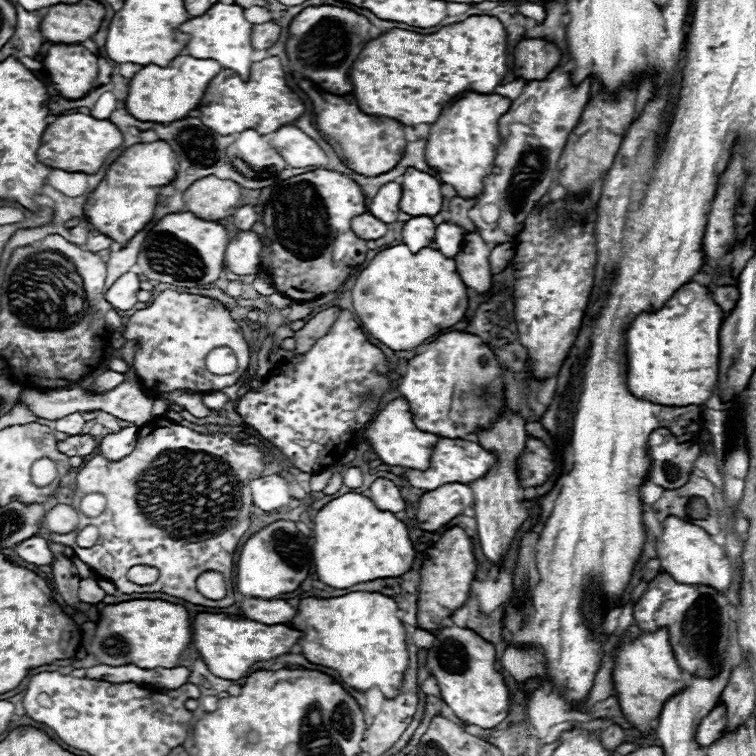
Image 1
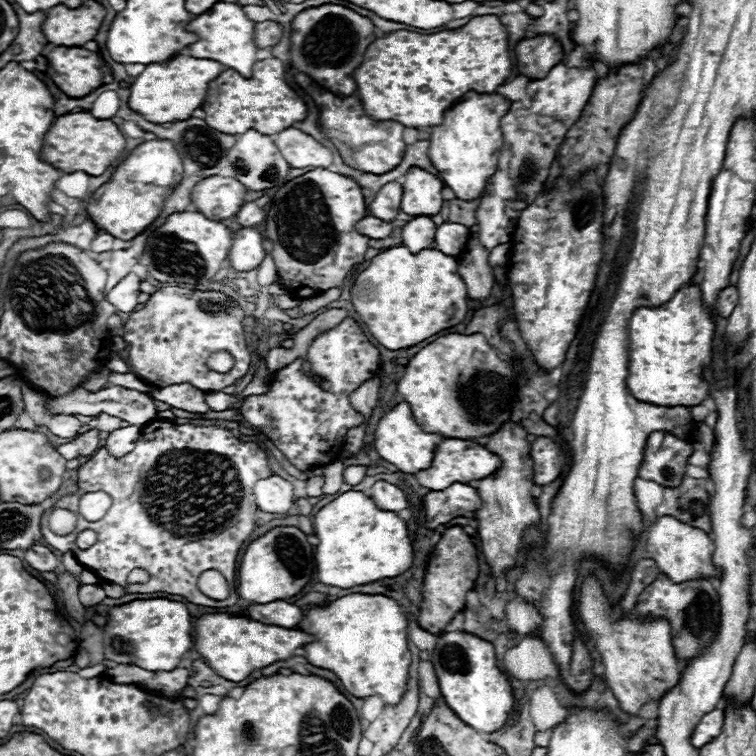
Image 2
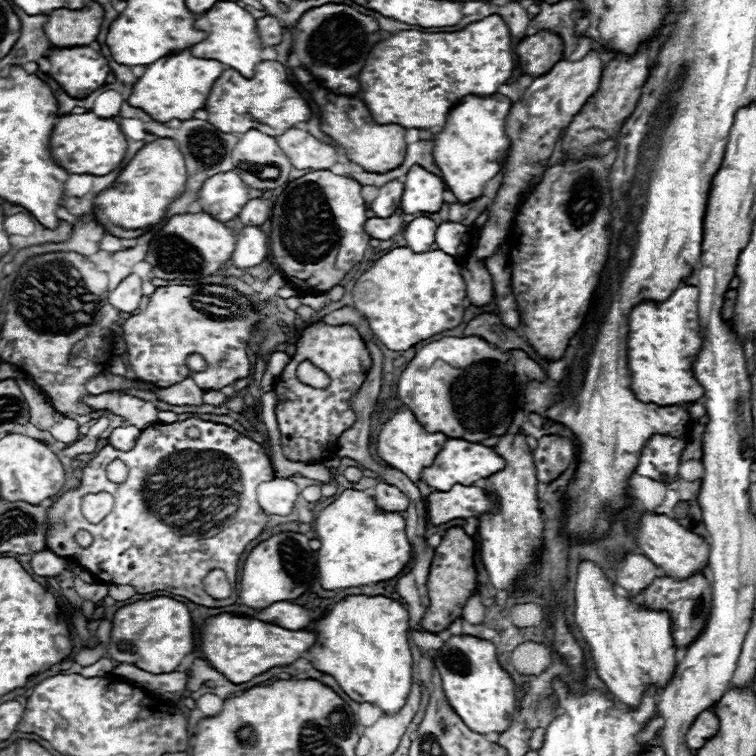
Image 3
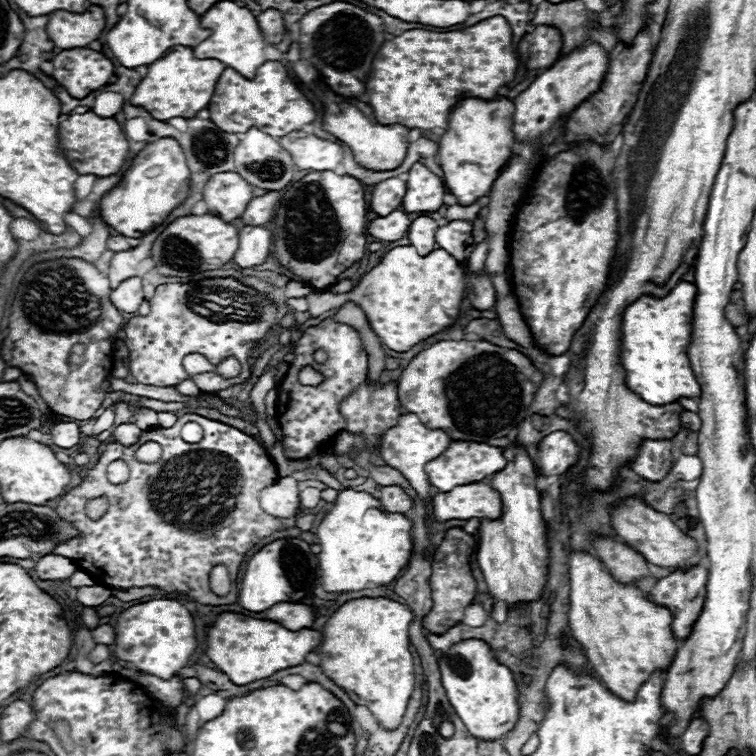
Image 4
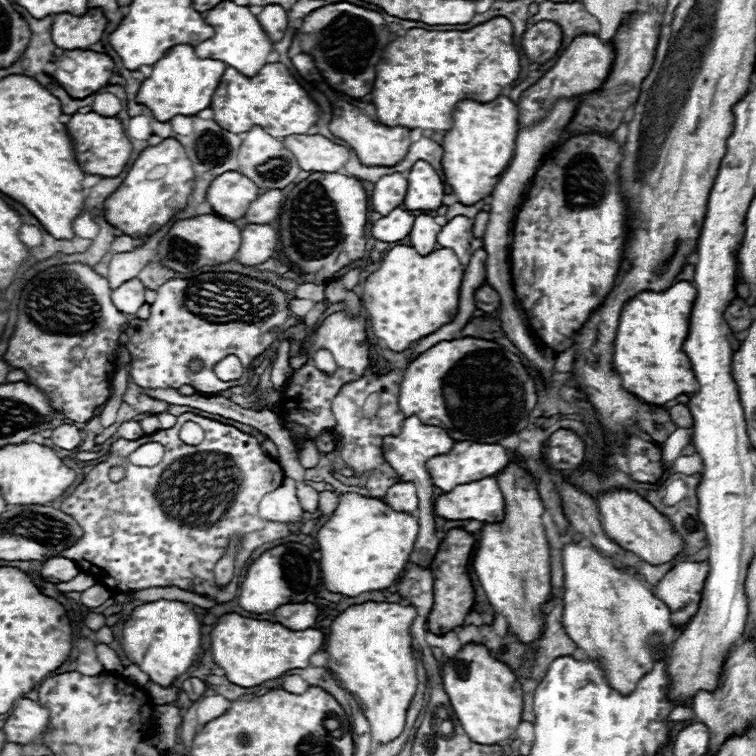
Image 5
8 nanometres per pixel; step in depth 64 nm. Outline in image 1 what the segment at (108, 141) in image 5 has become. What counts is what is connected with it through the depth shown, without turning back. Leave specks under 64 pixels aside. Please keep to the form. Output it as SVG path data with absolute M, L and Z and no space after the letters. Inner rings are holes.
M62 114L52 122L42 136L42 144L36 152L38 160L50 168L58 168L64 172L84 172L96 174L102 164L108 160L110 152L120 148L124 142L122 132L110 120L96 120L88 114Z

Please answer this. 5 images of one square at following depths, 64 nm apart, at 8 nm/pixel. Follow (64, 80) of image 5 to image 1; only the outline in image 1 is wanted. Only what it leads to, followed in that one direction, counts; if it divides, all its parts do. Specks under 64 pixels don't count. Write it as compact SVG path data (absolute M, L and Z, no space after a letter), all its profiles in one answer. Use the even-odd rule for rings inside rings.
M54 44L48 48L46 56L44 56L44 68L50 74L52 86L70 100L82 98L86 96L90 90L96 88L96 78L98 78L98 56L94 56L92 52L88 52L84 46L80 44Z

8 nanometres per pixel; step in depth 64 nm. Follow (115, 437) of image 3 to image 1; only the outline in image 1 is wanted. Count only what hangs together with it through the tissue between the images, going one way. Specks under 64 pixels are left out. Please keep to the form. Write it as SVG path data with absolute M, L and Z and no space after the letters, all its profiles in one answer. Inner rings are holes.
M126 426L118 432L112 432L108 434L100 446L98 446L98 452L108 456L108 460L120 460L124 456L128 456L128 452L134 450L136 446L136 438L138 438L138 426Z

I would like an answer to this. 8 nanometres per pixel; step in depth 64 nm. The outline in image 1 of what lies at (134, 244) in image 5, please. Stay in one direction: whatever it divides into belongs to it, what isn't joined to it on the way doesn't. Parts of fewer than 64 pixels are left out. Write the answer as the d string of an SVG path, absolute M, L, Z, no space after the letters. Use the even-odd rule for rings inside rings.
M92 234L90 238L88 238L88 244L84 244L82 248L86 248L86 250L90 250L90 252L100 252L100 250L106 250L106 248L111 248L112 250L118 250L117 242L112 240L112 238L108 238L108 236L104 236L104 234Z

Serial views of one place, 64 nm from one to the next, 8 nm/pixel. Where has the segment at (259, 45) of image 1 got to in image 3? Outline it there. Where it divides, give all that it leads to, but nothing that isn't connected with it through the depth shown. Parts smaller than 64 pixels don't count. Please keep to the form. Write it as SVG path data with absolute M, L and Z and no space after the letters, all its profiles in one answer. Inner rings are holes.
M272 14L264 16L256 22L256 26L258 26L258 34L260 34L260 40L264 46L276 46L282 42L284 24L276 16L272 16Z

